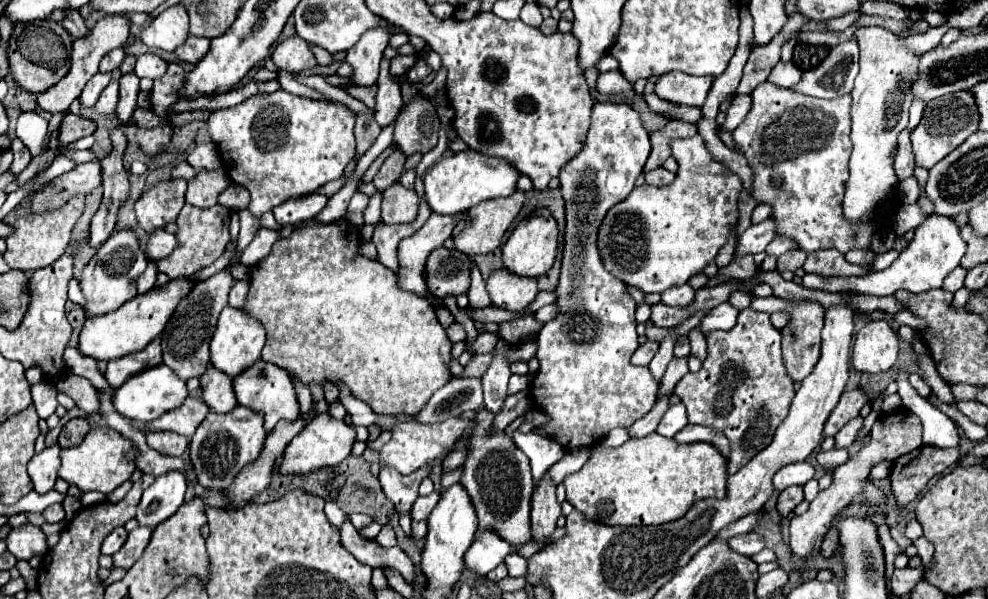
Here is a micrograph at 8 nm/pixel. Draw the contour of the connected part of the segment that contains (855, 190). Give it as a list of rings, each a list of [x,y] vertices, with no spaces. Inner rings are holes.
[[[881,26],[857,28],[855,40],[859,42],[859,74],[855,78],[853,110],[851,110],[851,140],[853,154],[849,160],[849,182],[843,198],[843,212],[849,222],[869,218],[879,202],[885,202],[899,180],[893,170],[891,150],[897,146],[897,136],[909,124],[909,106],[913,102],[913,84],[919,74],[919,54],[909,50],[903,38]]]

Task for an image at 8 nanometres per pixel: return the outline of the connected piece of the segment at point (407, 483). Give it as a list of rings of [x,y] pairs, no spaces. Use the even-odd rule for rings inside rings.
[[[381,466],[379,482],[381,482],[385,496],[395,504],[395,508],[405,510],[409,514],[409,510],[417,498],[417,488],[419,488],[421,480],[429,474],[429,470],[431,470],[431,466],[423,466],[423,470],[417,470],[417,474],[403,476],[389,466]]]

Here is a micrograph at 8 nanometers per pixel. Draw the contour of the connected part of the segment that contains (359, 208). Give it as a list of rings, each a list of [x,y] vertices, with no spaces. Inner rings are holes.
[[[355,192],[351,202],[349,202],[349,210],[347,212],[363,212],[367,208],[367,202],[369,202],[369,196],[365,196],[361,192]]]

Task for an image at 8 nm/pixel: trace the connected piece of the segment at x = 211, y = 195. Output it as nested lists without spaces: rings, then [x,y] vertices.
[[[205,170],[197,174],[195,180],[189,182],[189,190],[187,190],[187,204],[197,206],[197,208],[211,208],[217,204],[217,196],[221,190],[225,190],[231,184],[231,180],[227,178],[225,170],[207,174]]]

